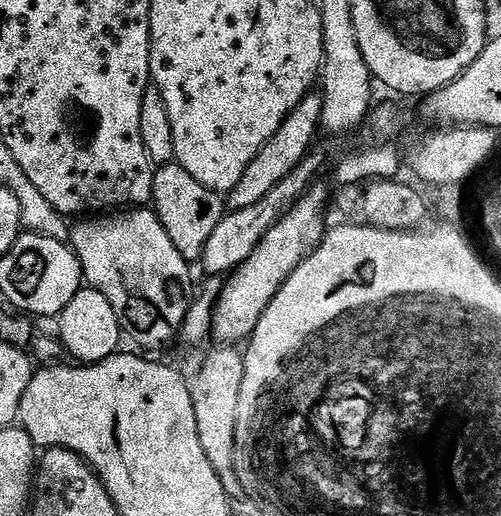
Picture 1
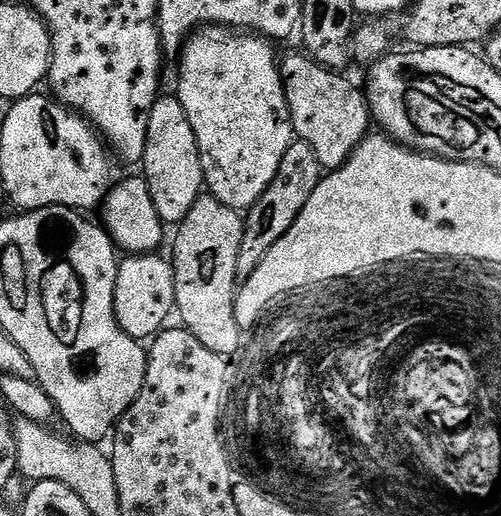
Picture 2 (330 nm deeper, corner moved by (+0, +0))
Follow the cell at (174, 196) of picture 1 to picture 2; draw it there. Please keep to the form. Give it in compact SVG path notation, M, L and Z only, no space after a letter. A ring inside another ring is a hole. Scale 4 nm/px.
M201 195L199 200L190 206L190 214L175 229L176 241L172 244L170 259L174 270L175 311L180 312L179 323L187 332L194 334L206 350L214 350L214 354L232 358L240 352L240 327L236 321L236 293L238 279L236 277L238 250L242 245L244 221L241 213L235 212L230 206L222 206L212 196Z

